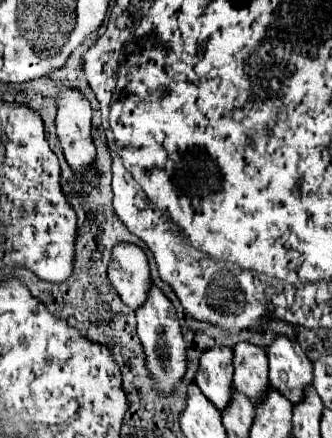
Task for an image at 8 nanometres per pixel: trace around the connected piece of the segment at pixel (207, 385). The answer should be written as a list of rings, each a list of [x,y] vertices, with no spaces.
[[[220,345],[202,351],[196,383],[218,409],[224,409],[232,393],[232,349]]]

